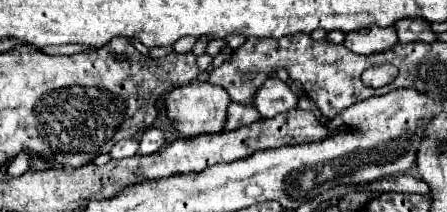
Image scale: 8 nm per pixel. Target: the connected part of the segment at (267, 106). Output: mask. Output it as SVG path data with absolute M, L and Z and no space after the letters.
M267 78L267 82L255 94L255 108L263 118L273 118L279 112L287 112L297 106L297 96L279 78Z

